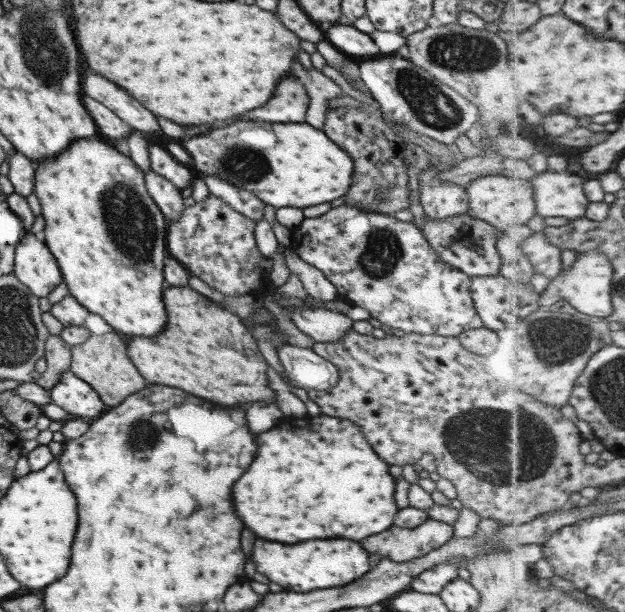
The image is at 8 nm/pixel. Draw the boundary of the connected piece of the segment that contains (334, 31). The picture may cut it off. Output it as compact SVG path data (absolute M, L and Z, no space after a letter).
M342 21L323 28L324 39L345 57L379 57L378 46L371 36L358 31L350 23Z

